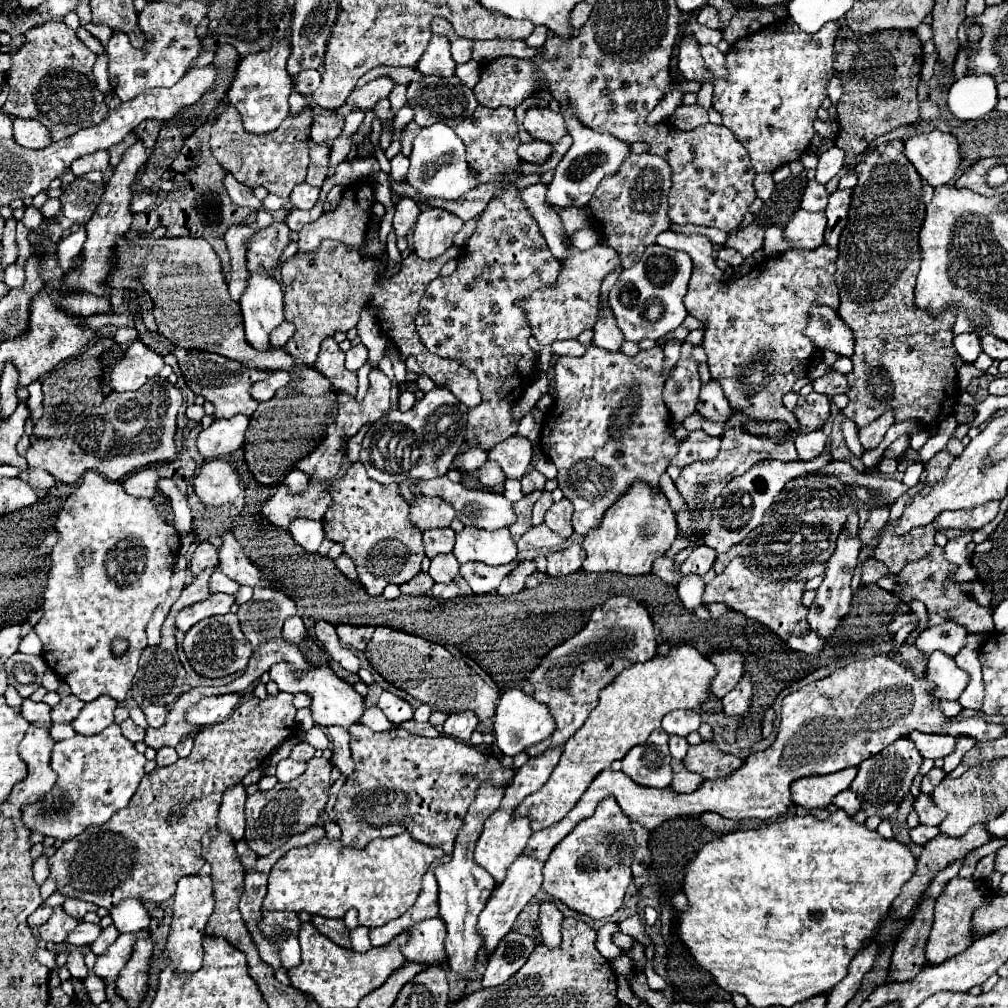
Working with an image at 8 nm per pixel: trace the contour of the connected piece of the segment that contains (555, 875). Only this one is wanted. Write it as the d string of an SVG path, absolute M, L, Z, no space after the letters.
M607 796L599 802L591 818L581 820L581 824L577 824L575 830L553 848L553 852L549 854L549 860L543 866L543 886L541 888L549 892L549 896L561 900L565 906L589 916L591 920L609 918L611 914L619 910L625 890L631 882L631 862L633 862L631 854L633 854L633 830L629 828L629 818L621 812L615 798Z

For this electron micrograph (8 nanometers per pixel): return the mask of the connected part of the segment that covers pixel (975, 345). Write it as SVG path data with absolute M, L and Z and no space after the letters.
M967 332L967 334L957 334L955 340L955 350L959 352L959 356L965 360L965 362L975 362L977 356L981 354L981 342L979 342L979 336L973 334L973 332Z

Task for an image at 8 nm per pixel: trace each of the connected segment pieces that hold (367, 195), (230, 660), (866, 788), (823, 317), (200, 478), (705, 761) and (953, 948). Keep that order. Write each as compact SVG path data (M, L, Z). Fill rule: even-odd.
M363 180L363 188L345 190L337 208L323 212L315 222L303 226L303 230L299 232L299 240L297 240L297 244L299 244L297 252L313 252L327 238L345 244L349 250L359 250L365 244L365 234L367 234L367 224L371 220L373 204L375 204L375 192L373 192L373 186L367 180ZM367 208L369 208L369 212L367 212Z
M235 614L211 616L209 620L201 620L201 624L195 624L185 634L183 650L185 650L191 666L195 668L195 672L201 676L207 676L207 678L221 678L221 676L241 672L241 670L245 670L249 656L251 656L249 642L245 640L243 632L241 632L239 620Z
M899 738L889 748L885 748L885 752L865 760L859 766L855 780L851 782L851 790L863 796L861 810L867 816L879 816L881 820L889 820L897 812L903 796L907 796L909 786L911 786L915 774L919 772L921 760L923 760L921 752L915 748L915 744L909 738Z
M813 306L805 336L817 344L819 350L831 350L839 355L851 357L854 351L852 330L829 306Z
M205 462L193 478L193 492L205 506L223 506L239 496L239 478L229 462Z
M701 742L697 746L689 746L689 752L683 758L683 764L685 768L689 768L689 772L703 776L703 782L707 782L707 780L725 778L733 770L741 768L745 760L733 754L721 752L715 742Z
M953 878L945 890L941 892L941 896L935 902L935 920L933 920L933 930L929 934L927 946L925 946L925 956L931 964L941 964L947 958L963 952L965 948L971 946L969 940L969 926L971 926L971 914L973 908L977 908L979 904L983 904L985 900L989 900L989 886L985 882L975 882L973 878L963 880L963 878Z

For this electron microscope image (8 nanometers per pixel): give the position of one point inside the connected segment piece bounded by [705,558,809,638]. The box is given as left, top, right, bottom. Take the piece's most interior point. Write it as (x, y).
(764, 599)

